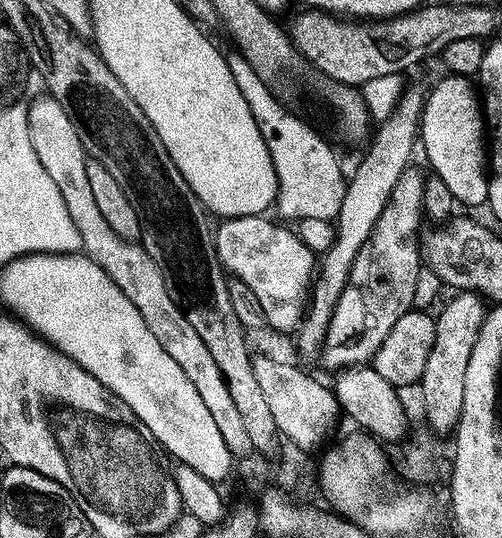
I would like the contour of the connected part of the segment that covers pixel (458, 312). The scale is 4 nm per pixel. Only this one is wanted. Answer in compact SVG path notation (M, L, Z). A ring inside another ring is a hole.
M457 291L453 296L456 297L435 317L434 346L430 358L426 358L426 370L422 370L418 385L418 391L424 395L424 416L433 433L451 433L460 420L462 402L466 398L466 369L486 315L486 301L480 293Z

